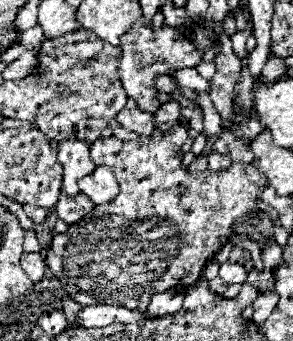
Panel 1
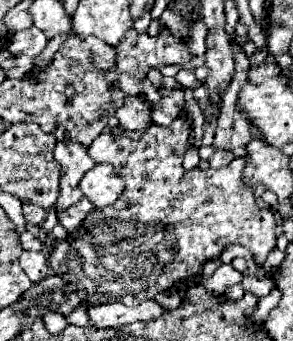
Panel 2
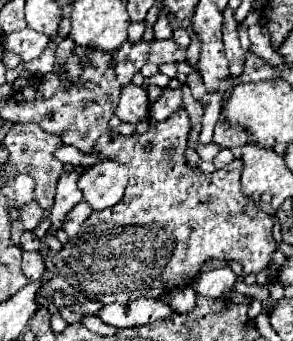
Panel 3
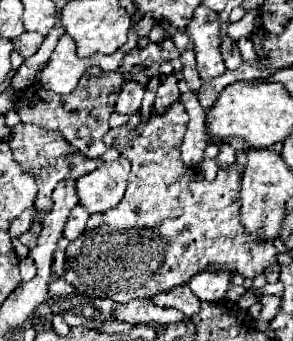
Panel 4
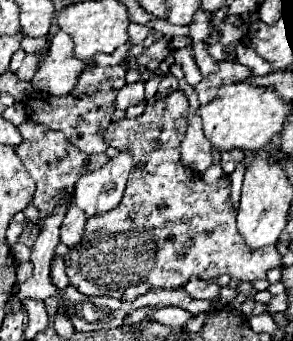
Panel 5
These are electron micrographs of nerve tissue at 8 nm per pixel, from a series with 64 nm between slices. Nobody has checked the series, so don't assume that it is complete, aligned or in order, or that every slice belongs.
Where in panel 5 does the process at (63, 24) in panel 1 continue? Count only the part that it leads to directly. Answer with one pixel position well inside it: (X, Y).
(37, 6)

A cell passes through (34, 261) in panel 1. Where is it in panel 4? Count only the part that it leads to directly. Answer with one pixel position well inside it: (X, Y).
(28, 269)

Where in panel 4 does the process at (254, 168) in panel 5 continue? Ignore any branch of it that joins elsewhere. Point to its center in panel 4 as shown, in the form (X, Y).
(268, 182)

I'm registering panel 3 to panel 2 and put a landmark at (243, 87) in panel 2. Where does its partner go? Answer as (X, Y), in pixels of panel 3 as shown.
(243, 87)

